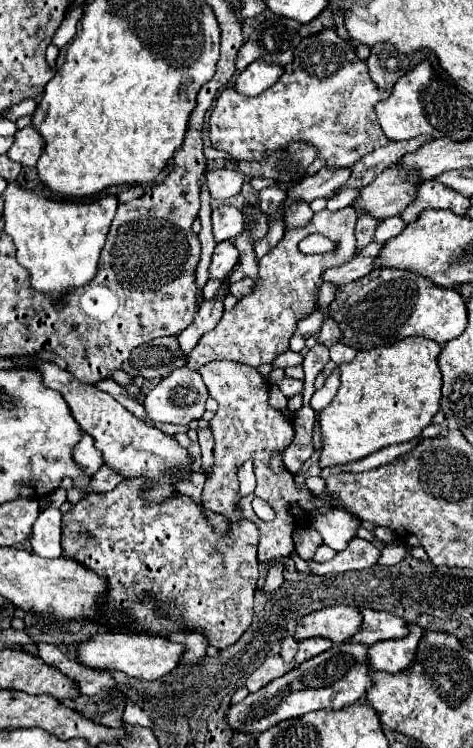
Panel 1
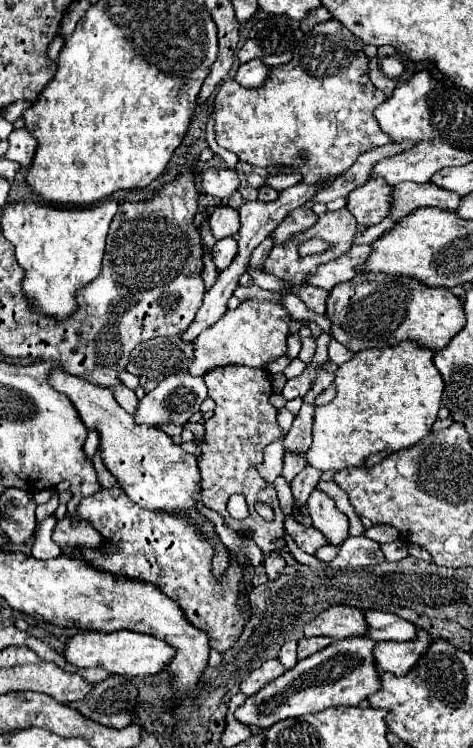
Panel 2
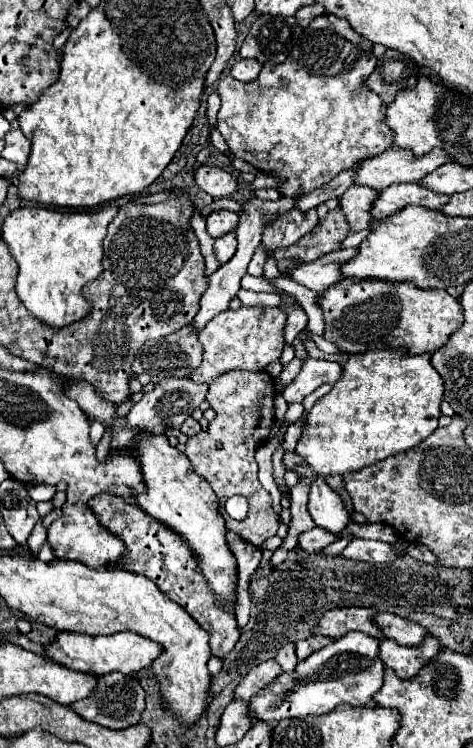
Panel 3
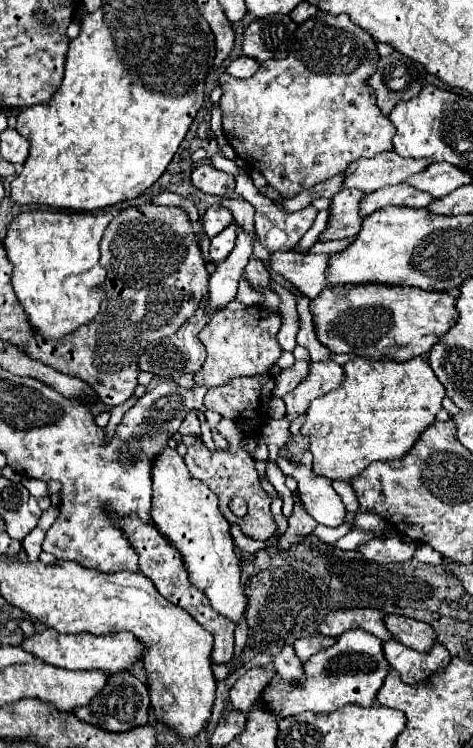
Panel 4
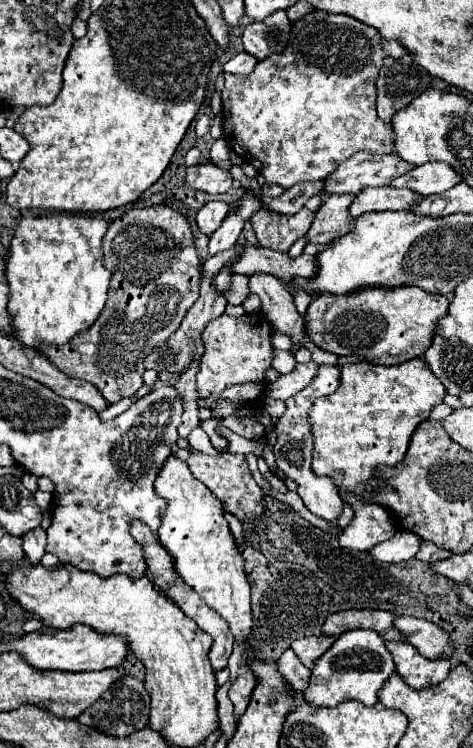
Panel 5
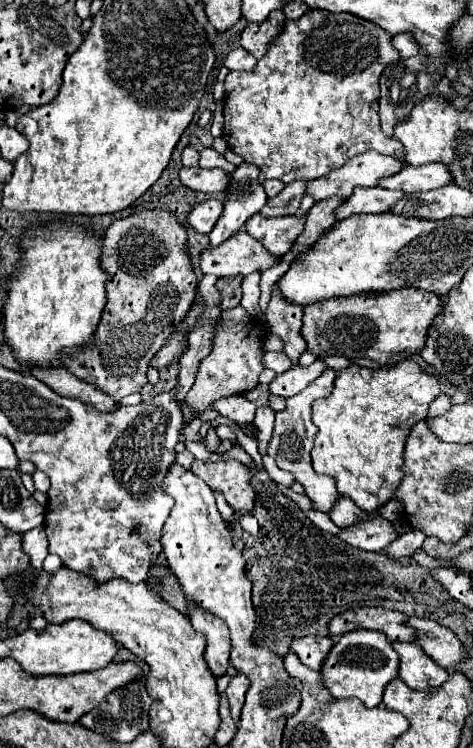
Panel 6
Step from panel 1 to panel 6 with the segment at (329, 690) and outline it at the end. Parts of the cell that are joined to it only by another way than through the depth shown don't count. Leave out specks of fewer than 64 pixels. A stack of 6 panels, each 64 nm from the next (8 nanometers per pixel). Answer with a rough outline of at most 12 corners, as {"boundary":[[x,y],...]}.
{"boundary":[[374,630],[338,638],[324,666],[334,698],[382,704],[400,658]]}

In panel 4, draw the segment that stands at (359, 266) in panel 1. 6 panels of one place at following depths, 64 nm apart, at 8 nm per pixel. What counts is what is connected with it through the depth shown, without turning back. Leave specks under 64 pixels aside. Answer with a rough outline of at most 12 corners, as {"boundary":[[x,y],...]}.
{"boundary":[[270,254],[270,270],[308,298],[326,288],[328,254]]}

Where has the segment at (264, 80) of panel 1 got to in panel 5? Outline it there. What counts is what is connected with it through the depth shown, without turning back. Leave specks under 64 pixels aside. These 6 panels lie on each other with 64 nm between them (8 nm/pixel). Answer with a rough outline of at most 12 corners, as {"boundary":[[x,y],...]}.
{"boundary":[[238,52],[224,64],[224,72],[250,74],[256,58]]}

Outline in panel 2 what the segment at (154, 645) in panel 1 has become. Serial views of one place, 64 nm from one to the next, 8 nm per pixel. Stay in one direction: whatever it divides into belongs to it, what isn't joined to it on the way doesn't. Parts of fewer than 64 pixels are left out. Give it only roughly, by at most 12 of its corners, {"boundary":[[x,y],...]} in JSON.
{"boundary":[[130,630],[70,636],[62,656],[110,674],[158,674],[164,640]]}

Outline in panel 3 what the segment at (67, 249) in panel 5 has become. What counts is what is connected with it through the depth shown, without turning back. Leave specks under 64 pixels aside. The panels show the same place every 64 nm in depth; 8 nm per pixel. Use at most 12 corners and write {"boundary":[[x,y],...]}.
{"boundary":[[20,208],[2,238],[16,294],[60,330],[92,306],[118,208]]}

